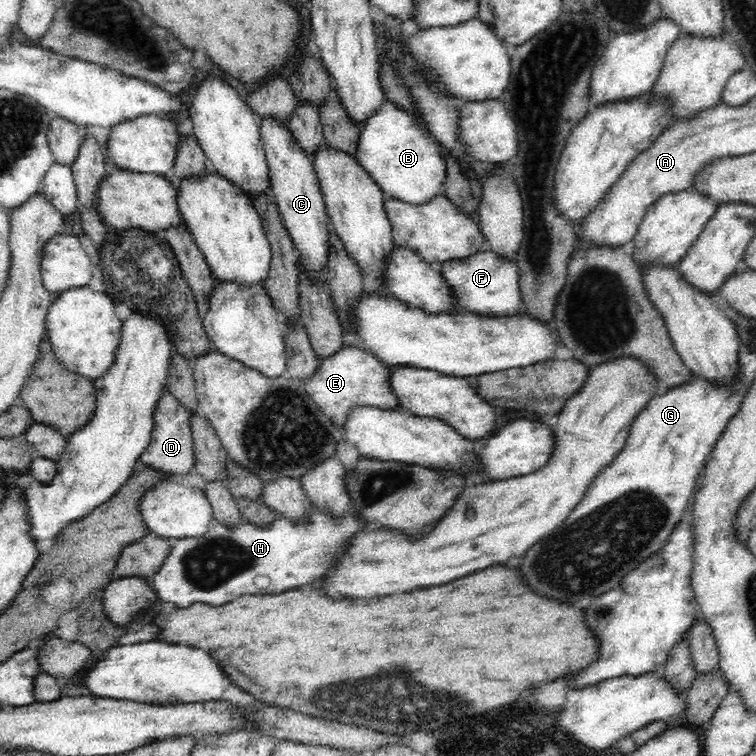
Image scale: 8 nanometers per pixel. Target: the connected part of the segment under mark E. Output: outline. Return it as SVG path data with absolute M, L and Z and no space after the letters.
M345 343L336 354L319 360L317 372L306 378L303 385L340 433L346 424L348 412L354 406L374 406L382 410L398 407L398 399L390 386L390 370L375 354L370 354L360 346Z

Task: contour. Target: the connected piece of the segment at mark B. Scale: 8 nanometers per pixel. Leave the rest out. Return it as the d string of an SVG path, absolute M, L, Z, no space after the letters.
M385 102L360 126L358 143L358 163L388 198L418 204L428 202L430 198L442 193L442 184L446 180L446 160L439 144L408 111L398 110Z

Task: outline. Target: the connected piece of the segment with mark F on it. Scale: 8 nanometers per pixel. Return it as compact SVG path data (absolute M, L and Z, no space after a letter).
M492 250L478 251L466 258L443 262L440 274L444 282L450 285L455 304L465 312L487 317L507 317L515 315L522 306L518 263L498 257Z

